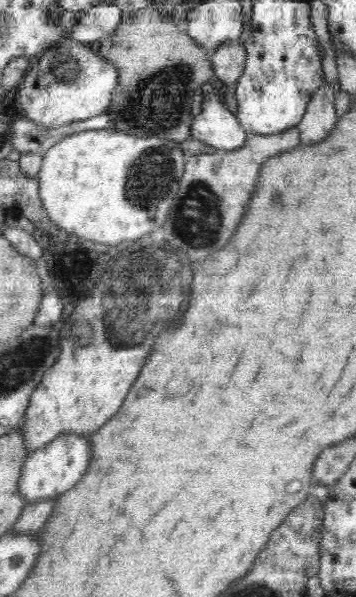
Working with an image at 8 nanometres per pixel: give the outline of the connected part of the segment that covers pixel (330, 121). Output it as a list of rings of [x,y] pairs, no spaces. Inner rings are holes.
[[[327,84],[322,85],[313,94],[311,101],[306,107],[302,121],[297,125],[301,143],[311,145],[325,139],[329,132],[336,126],[337,107],[335,107],[335,94],[337,87]]]

